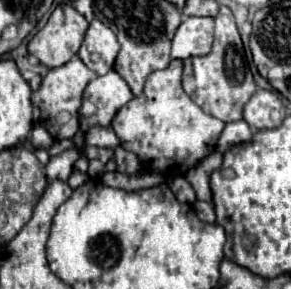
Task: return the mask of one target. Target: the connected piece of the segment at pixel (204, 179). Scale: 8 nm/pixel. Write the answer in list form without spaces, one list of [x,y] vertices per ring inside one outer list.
[[[214,151],[208,157],[204,157],[194,169],[190,169],[190,173],[186,173],[184,177],[190,181],[192,189],[196,191],[198,201],[212,201],[212,193],[210,193],[210,173],[214,169],[218,169],[222,165],[222,153]]]

